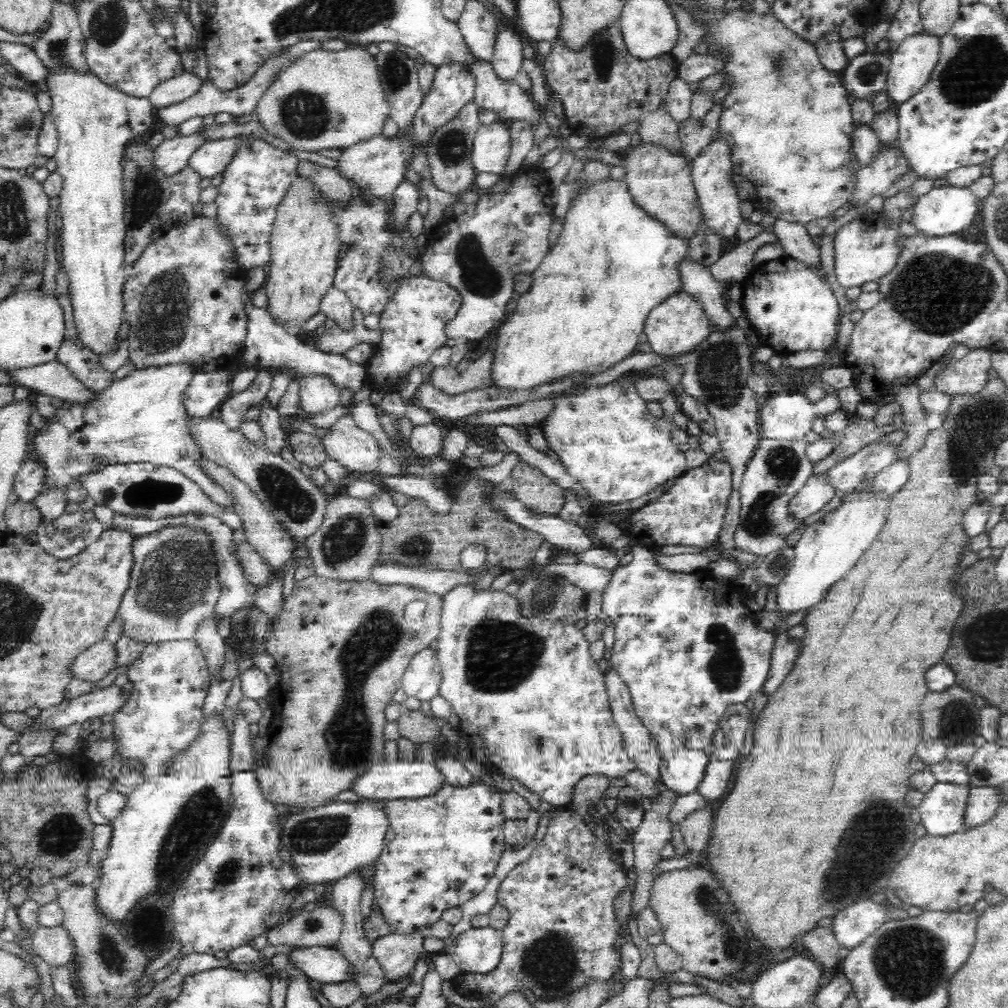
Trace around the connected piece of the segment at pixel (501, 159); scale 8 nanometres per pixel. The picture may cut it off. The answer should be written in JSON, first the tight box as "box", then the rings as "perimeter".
{"box":[470,120,510,174],"perimeter":[[[499,120],[489,125],[481,125],[474,137],[470,153],[475,174],[501,174],[508,160],[510,137],[508,125]]]}

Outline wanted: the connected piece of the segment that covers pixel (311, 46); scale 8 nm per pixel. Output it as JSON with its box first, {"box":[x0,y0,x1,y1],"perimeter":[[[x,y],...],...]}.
{"box":[157,40,322,126],"perimeter":[[[309,40],[294,43],[288,48],[288,52],[284,52],[284,54],[280,54],[280,56],[275,56],[274,58],[270,58],[268,61],[264,62],[263,66],[253,74],[253,77],[250,78],[250,80],[248,80],[244,86],[240,86],[240,88],[235,88],[234,90],[218,90],[209,82],[203,81],[202,86],[200,86],[198,92],[196,92],[194,96],[188,98],[188,100],[183,100],[182,102],[171,104],[166,108],[160,108],[157,113],[158,118],[162,124],[164,124],[164,126],[172,124],[178,126],[194,116],[214,116],[219,112],[227,112],[228,114],[232,114],[234,117],[242,116],[244,114],[254,114],[260,95],[264,92],[264,90],[266,90],[266,87],[269,85],[273,75],[276,72],[280,72],[280,67],[286,66],[286,64],[292,62],[292,59],[298,58],[298,56],[301,56],[302,54],[313,52],[316,50],[316,48],[322,48],[321,41]]]}

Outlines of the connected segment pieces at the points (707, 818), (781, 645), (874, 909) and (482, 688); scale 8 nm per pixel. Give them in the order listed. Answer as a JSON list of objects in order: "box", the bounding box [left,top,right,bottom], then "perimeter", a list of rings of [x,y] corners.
[{"box":[679,804,714,853],"perimeter":[[[711,804],[694,810],[679,824],[684,843],[691,851],[702,853],[706,848],[712,830],[714,808]]]},{"box":[761,628,802,696],"perimeter":[[[774,628],[776,634],[774,650],[772,650],[772,662],[770,662],[770,672],[768,674],[766,683],[761,692],[770,696],[774,694],[782,680],[786,678],[786,674],[794,668],[796,660],[802,652],[802,639],[790,638],[785,632],[780,632],[780,628]]]},{"box":[832,900,887,951],"perimeter":[[[872,900],[851,905],[832,919],[832,931],[840,947],[849,951],[862,944],[887,922],[886,911],[874,905]]]},{"box":[436,582,635,809],"perimeter":[[[476,582],[460,583],[453,586],[447,593],[443,594],[443,607],[441,612],[441,630],[437,640],[436,654],[440,663],[441,686],[439,695],[444,697],[450,704],[452,712],[458,715],[462,728],[476,728],[472,734],[484,736],[484,758],[486,766],[494,772],[501,773],[508,778],[515,778],[524,784],[526,790],[536,796],[541,802],[547,802],[559,809],[570,807],[572,794],[576,783],[586,775],[603,774],[608,778],[623,777],[629,770],[635,768],[635,762],[629,758],[623,747],[623,736],[621,730],[613,720],[610,701],[608,700],[608,685],[606,674],[600,671],[598,661],[590,656],[590,642],[584,638],[582,629],[576,628],[574,624],[568,624],[565,619],[548,617],[528,618],[520,610],[520,601],[515,595],[510,595],[502,590],[490,590],[489,588],[476,588]]]}]

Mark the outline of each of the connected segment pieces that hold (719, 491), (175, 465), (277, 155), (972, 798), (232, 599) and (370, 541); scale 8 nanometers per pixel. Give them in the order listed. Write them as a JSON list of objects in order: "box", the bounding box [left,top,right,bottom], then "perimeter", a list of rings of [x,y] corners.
[{"box":[623,457,736,564],"perimeter":[[[709,457],[702,466],[692,468],[677,478],[666,492],[651,500],[650,504],[627,510],[623,518],[628,527],[626,534],[637,545],[653,549],[664,546],[689,546],[716,550],[720,559],[724,558],[736,564],[736,557],[721,546],[720,542],[726,503],[733,492],[732,482],[733,471],[728,462]]]},{"box":[30,361,233,521],"perimeter":[[[186,361],[135,369],[102,390],[96,403],[88,407],[64,403],[56,410],[54,418],[46,419],[47,430],[37,432],[35,442],[30,442],[30,449],[36,451],[41,464],[45,464],[49,471],[48,490],[32,500],[36,503],[42,520],[53,521],[64,514],[67,504],[64,487],[74,480],[78,481],[78,476],[88,474],[90,466],[94,464],[163,465],[178,470],[196,483],[214,504],[233,509],[230,494],[196,467],[198,458],[202,456],[188,435],[189,416],[183,404],[185,390],[195,371],[195,366]]]},{"box":[216,134,299,272],"perimeter":[[[235,134],[236,148],[228,166],[222,172],[222,182],[216,198],[217,230],[231,246],[233,262],[244,272],[268,267],[271,261],[271,234],[276,207],[285,190],[295,181],[299,170],[298,152],[287,152],[272,146],[260,137]]]},{"box":[962,786,1000,830],"perimeter":[[[970,786],[964,809],[962,830],[970,830],[988,822],[1000,808],[1000,797],[999,792],[991,786]]]},{"box":[112,513,292,630],"perimeter":[[[114,513],[112,523],[114,523],[114,526],[120,526],[121,530],[128,530],[137,538],[167,529],[186,529],[186,531],[194,529],[194,531],[202,531],[208,537],[208,541],[210,541],[210,549],[214,553],[214,560],[217,564],[217,579],[220,590],[215,612],[218,615],[218,620],[221,620],[225,616],[230,616],[236,609],[242,608],[244,605],[254,605],[260,607],[268,615],[270,630],[274,628],[274,618],[280,614],[282,602],[284,602],[284,578],[292,570],[290,563],[287,564],[287,567],[283,571],[274,571],[271,579],[268,579],[265,585],[253,585],[245,577],[242,567],[239,565],[238,559],[234,554],[234,532],[226,523],[222,522],[222,519],[208,513],[180,514],[180,516],[166,517],[158,520],[126,515],[124,513]]]},{"box":[306,491,383,581],"perimeter":[[[342,491],[331,496],[320,529],[306,540],[312,558],[312,571],[324,578],[342,581],[370,579],[370,568],[378,561],[383,538],[371,502]]]}]

